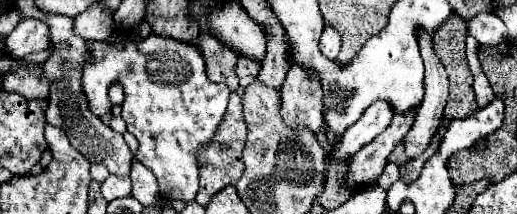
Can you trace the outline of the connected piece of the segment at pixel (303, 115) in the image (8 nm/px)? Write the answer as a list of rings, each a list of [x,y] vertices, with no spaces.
[[[293,63],[281,87],[281,115],[291,127],[305,125],[317,133],[323,125],[323,89],[309,67]]]

